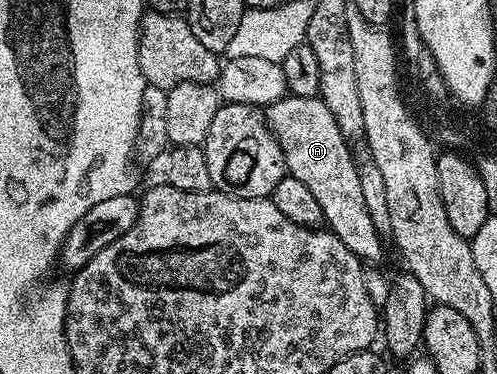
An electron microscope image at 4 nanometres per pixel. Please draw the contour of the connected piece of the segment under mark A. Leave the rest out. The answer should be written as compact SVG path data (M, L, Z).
M291 94L266 107L265 121L271 134L281 144L287 173L301 180L309 192L313 192L317 204L321 204L326 229L336 234L357 257L367 264L379 264L383 258L384 239L379 237L373 220L369 220L369 208L361 196L361 180L357 158L351 155L349 140L337 128L337 120L322 98L306 98Z

